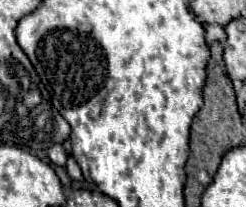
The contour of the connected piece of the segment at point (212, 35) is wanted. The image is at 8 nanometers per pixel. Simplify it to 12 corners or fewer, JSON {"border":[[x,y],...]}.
{"border":[[208,24],[205,39],[208,45],[227,38],[224,26]]}

